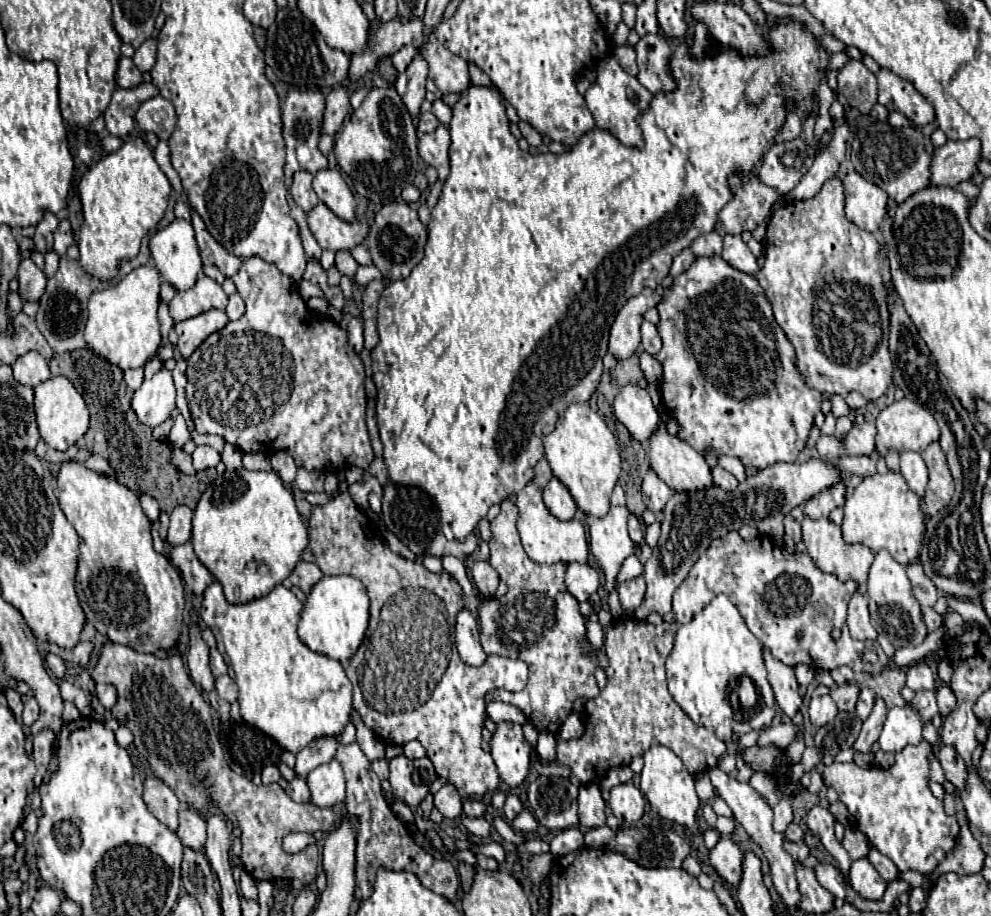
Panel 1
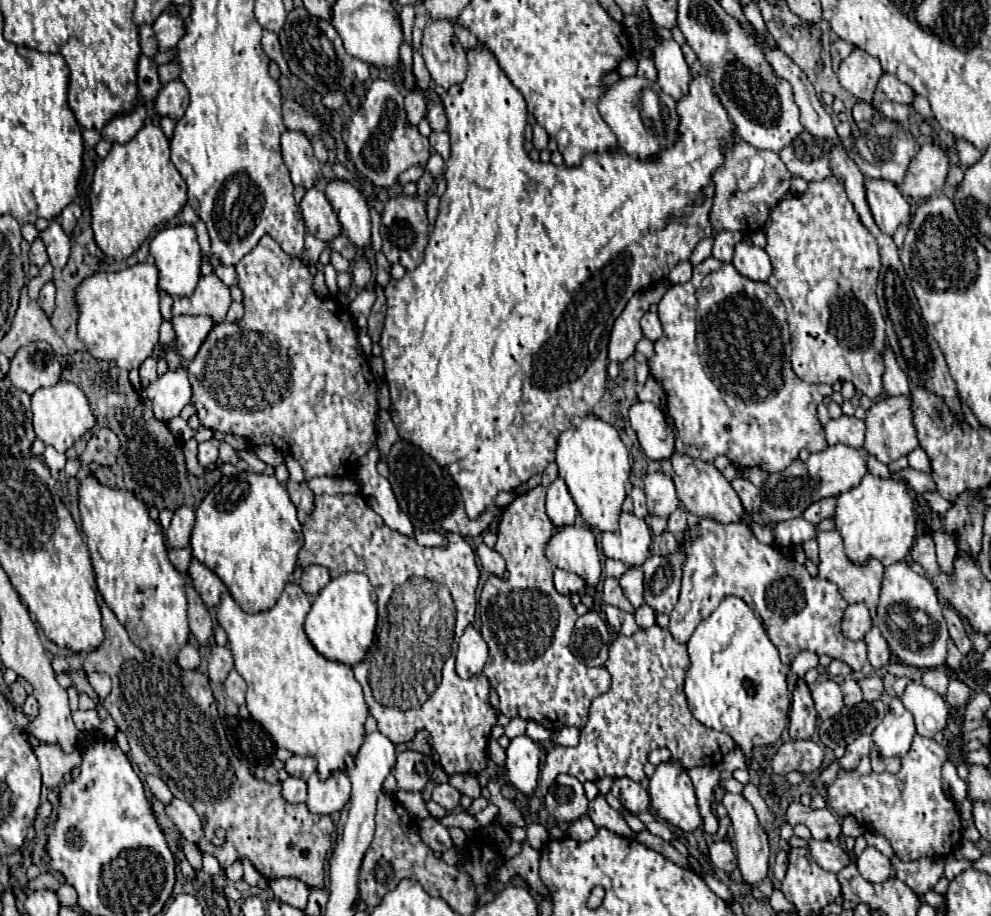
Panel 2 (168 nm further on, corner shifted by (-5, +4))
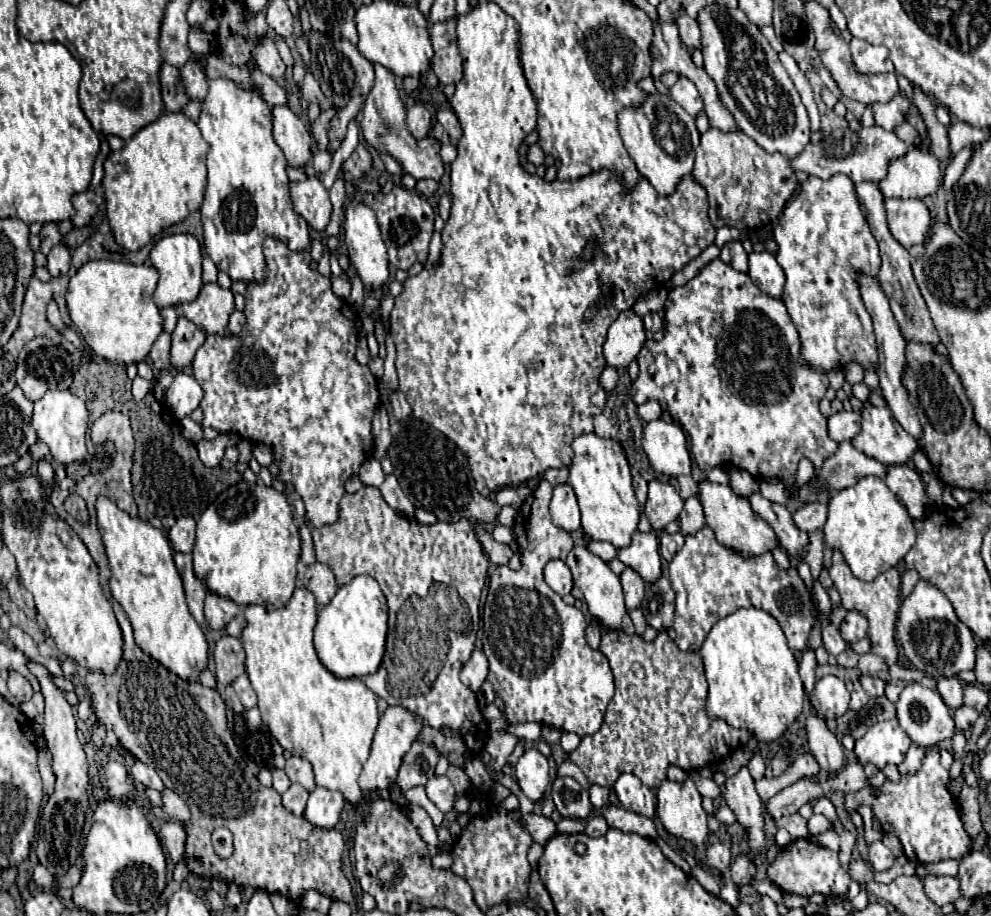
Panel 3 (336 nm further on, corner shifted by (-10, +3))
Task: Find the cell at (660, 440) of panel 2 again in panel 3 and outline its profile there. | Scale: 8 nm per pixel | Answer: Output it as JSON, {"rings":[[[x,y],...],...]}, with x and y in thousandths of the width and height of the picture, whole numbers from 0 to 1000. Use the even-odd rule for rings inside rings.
{"rings":[[[668,457],[650,464],[650,492],[664,516],[684,521],[696,519],[696,497],[692,475],[686,464],[676,464]]]}

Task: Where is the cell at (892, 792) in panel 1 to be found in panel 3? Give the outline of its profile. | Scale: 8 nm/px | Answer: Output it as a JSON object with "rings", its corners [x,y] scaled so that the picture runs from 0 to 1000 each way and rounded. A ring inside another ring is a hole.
{"rings":[[[934,816],[928,840],[922,846],[908,846],[908,853],[894,850],[890,859],[872,859],[864,866],[854,866],[852,883],[866,885],[868,879],[880,881],[884,894],[890,901],[890,907],[896,912],[904,912],[912,922],[914,936],[928,942],[947,942],[953,938],[969,940],[971,933],[981,925],[981,916],[973,907],[969,896],[967,877],[957,864],[959,846],[949,833],[949,822],[945,818]]]}

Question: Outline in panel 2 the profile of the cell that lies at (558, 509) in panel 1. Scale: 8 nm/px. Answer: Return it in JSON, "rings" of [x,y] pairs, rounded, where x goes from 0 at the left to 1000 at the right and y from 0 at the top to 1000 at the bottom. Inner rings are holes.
{"rings":[[[568,522],[552,533],[552,563],[560,574],[576,574],[582,566],[582,555]]]}

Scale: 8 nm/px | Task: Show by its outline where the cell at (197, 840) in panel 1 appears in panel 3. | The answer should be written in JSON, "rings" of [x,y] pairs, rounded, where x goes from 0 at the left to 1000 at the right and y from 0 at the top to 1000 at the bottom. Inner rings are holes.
{"rings":[[[165,861],[165,864],[163,864],[163,874],[165,874],[165,885],[168,885],[174,894],[178,894],[178,896],[182,896],[182,898],[192,896],[192,883],[190,883],[190,879],[186,877],[186,872],[184,872],[182,868],[178,868],[178,866],[172,864],[172,861]]]}

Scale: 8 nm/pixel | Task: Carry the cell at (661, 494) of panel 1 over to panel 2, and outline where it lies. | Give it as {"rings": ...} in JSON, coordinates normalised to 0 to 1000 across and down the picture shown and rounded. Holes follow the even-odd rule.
{"rings":[[[657,515],[651,522],[651,541],[655,561],[675,566],[685,555],[685,544],[681,539],[679,524],[669,515]]]}

